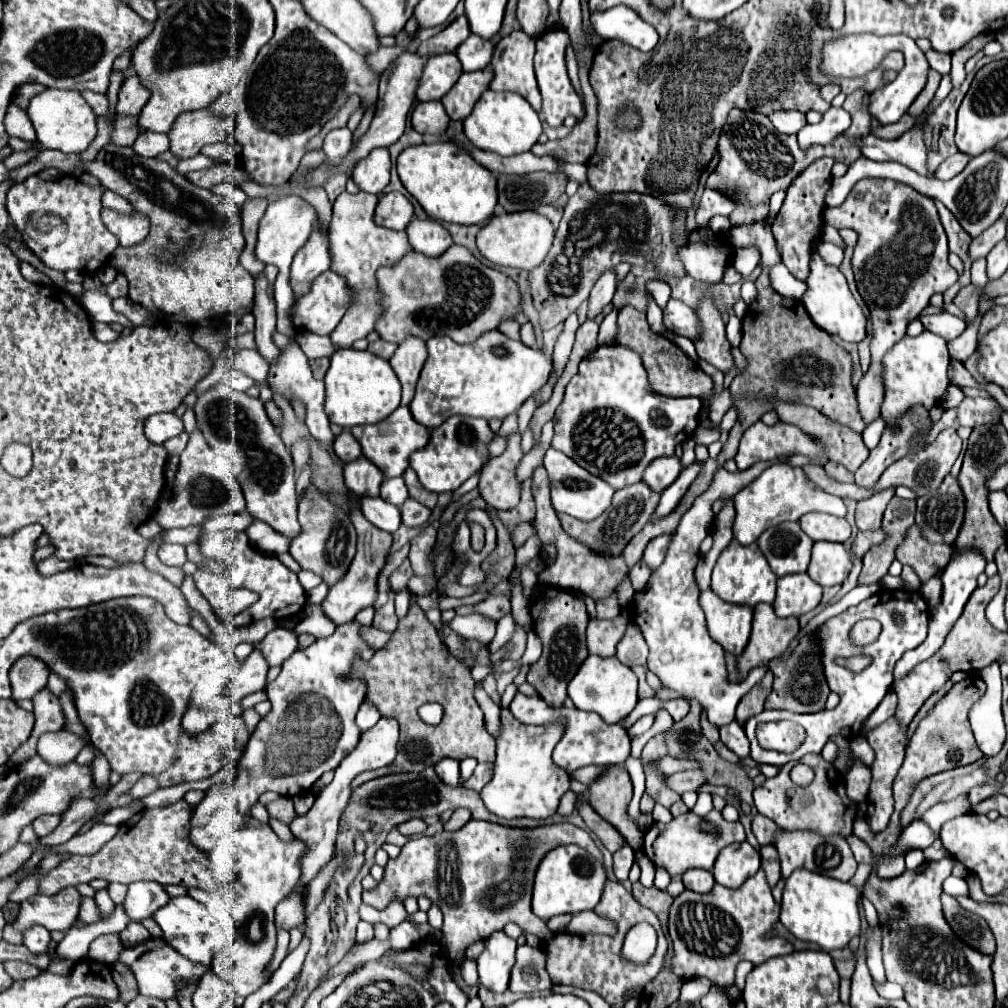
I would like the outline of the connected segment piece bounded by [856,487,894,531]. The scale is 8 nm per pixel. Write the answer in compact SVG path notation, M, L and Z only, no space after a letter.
M884 489L882 493L878 495L872 495L868 499L862 499L858 501L858 507L856 507L856 527L860 531L876 531L882 523L882 513L884 513L884 507L888 505L888 499L892 499L894 495L894 489Z

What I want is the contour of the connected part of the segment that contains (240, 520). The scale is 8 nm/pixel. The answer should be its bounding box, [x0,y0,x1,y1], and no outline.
[202,513,254,533]

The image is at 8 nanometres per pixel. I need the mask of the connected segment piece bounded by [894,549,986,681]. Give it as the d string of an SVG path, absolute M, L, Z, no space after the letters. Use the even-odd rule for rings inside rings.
M968 549L968 551L958 551L958 553L954 555L954 559L948 563L948 567L946 567L944 573L942 573L942 597L940 597L940 603L930 611L928 637L926 637L926 641L924 641L920 647L916 647L916 649L912 649L912 651L906 651L904 657L896 663L894 681L902 679L916 663L920 663L920 661L932 657L932 655L944 645L946 635L950 633L950 629L952 629L952 625L956 623L956 619L962 615L962 609L964 609L968 597L970 597L972 591L976 589L976 579L978 579L978 575L984 571L984 567L986 567L986 561L984 561L984 557L982 557L978 551Z

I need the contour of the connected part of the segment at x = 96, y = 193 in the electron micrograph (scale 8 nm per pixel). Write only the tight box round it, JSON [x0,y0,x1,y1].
[8,175,118,275]

